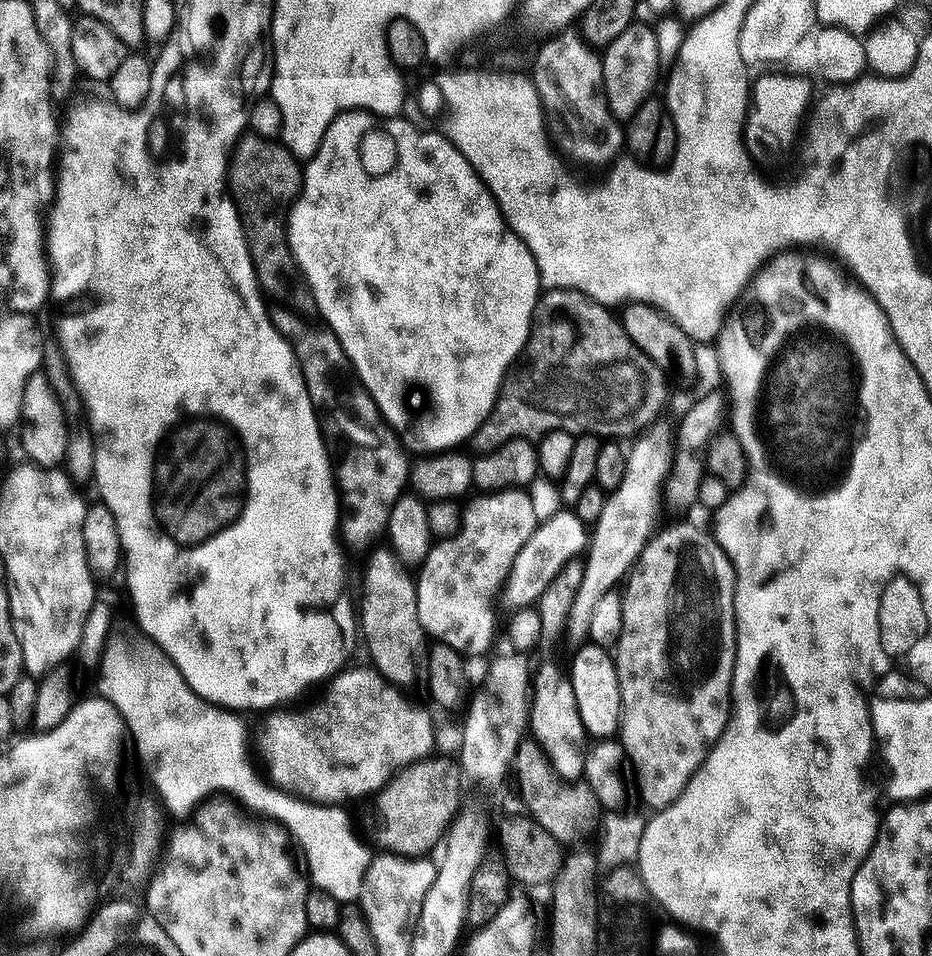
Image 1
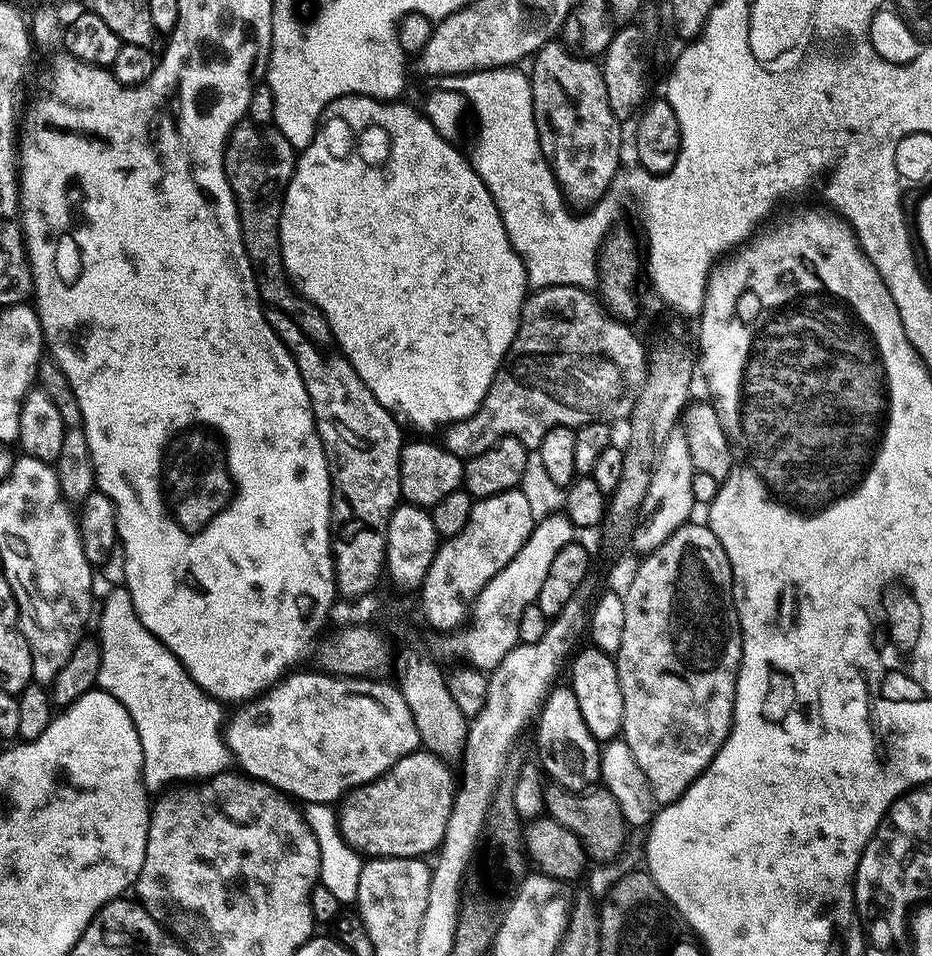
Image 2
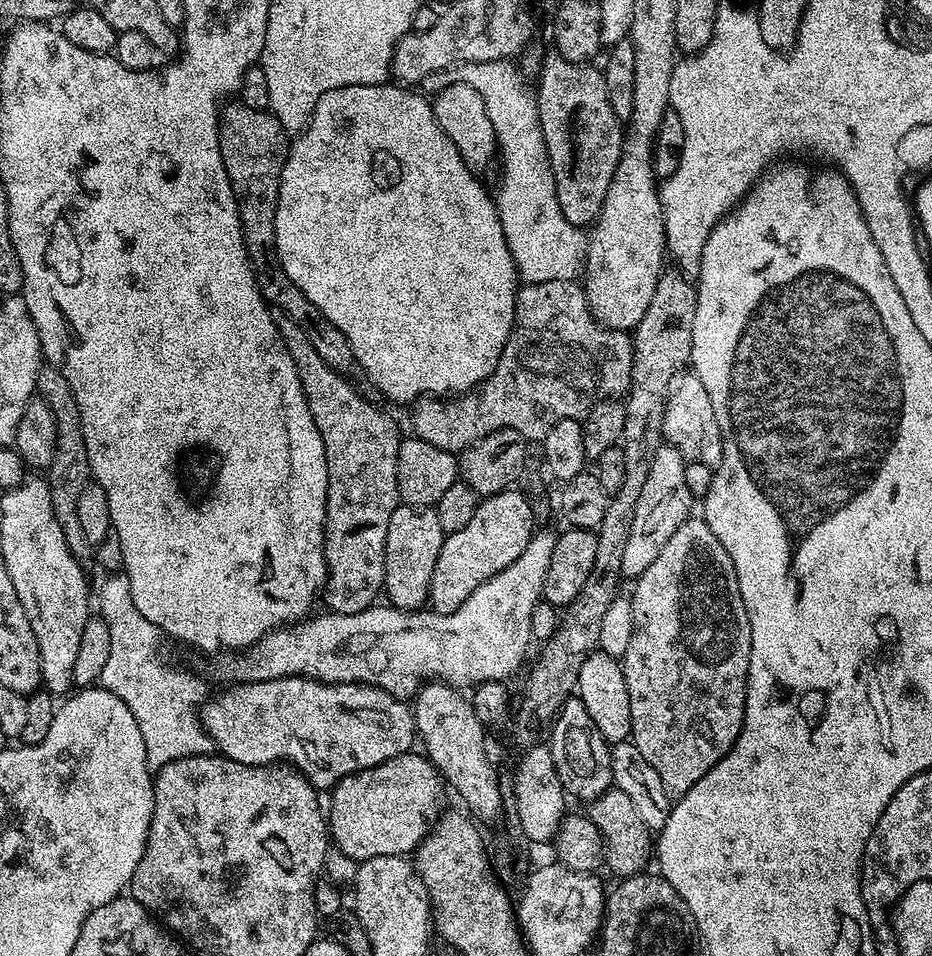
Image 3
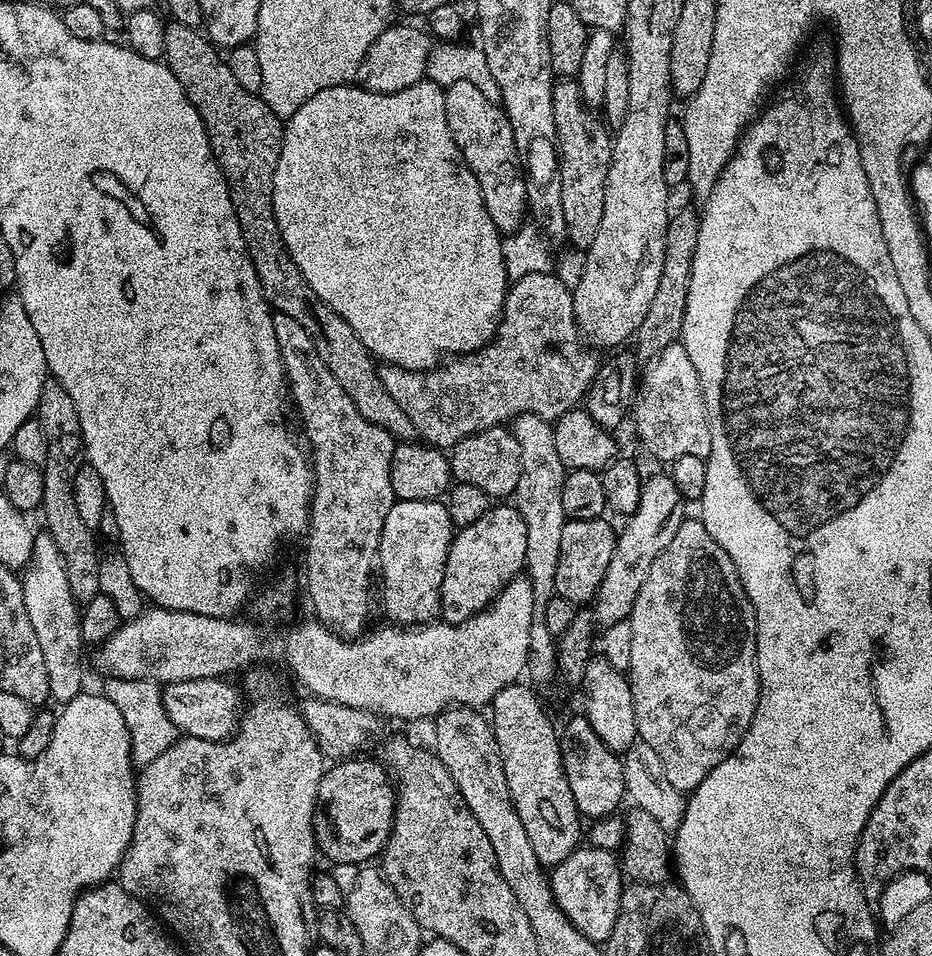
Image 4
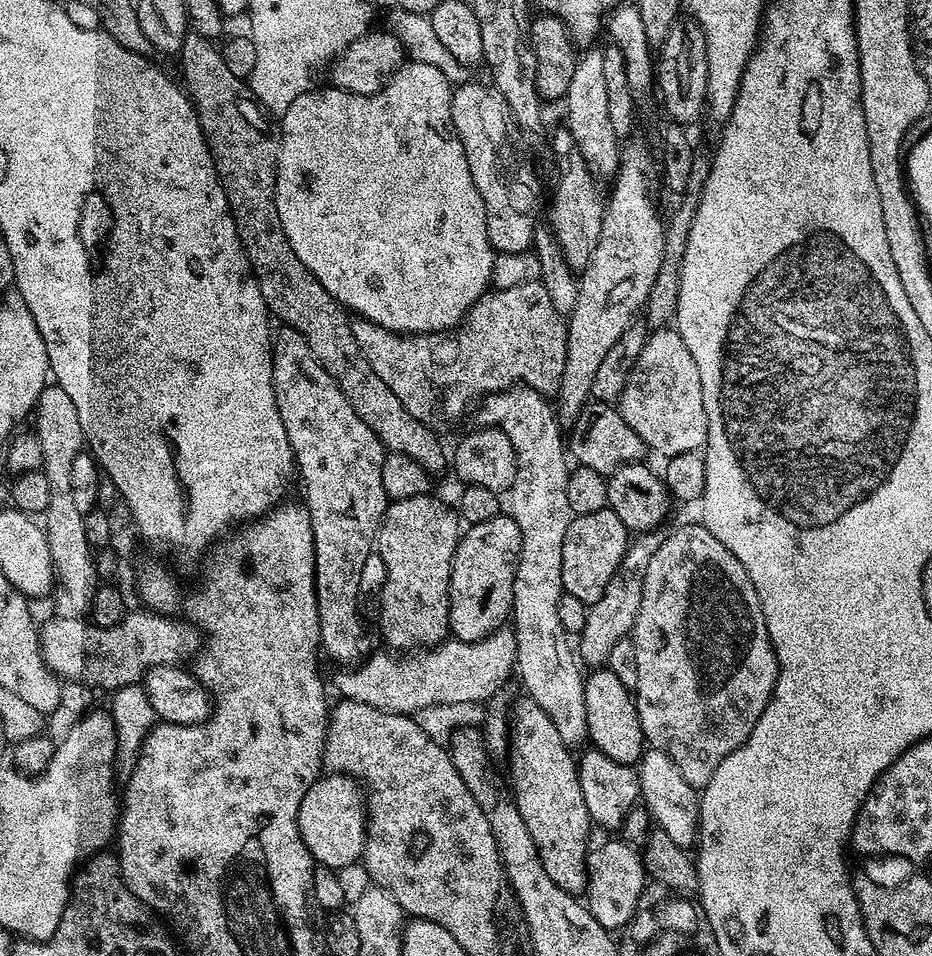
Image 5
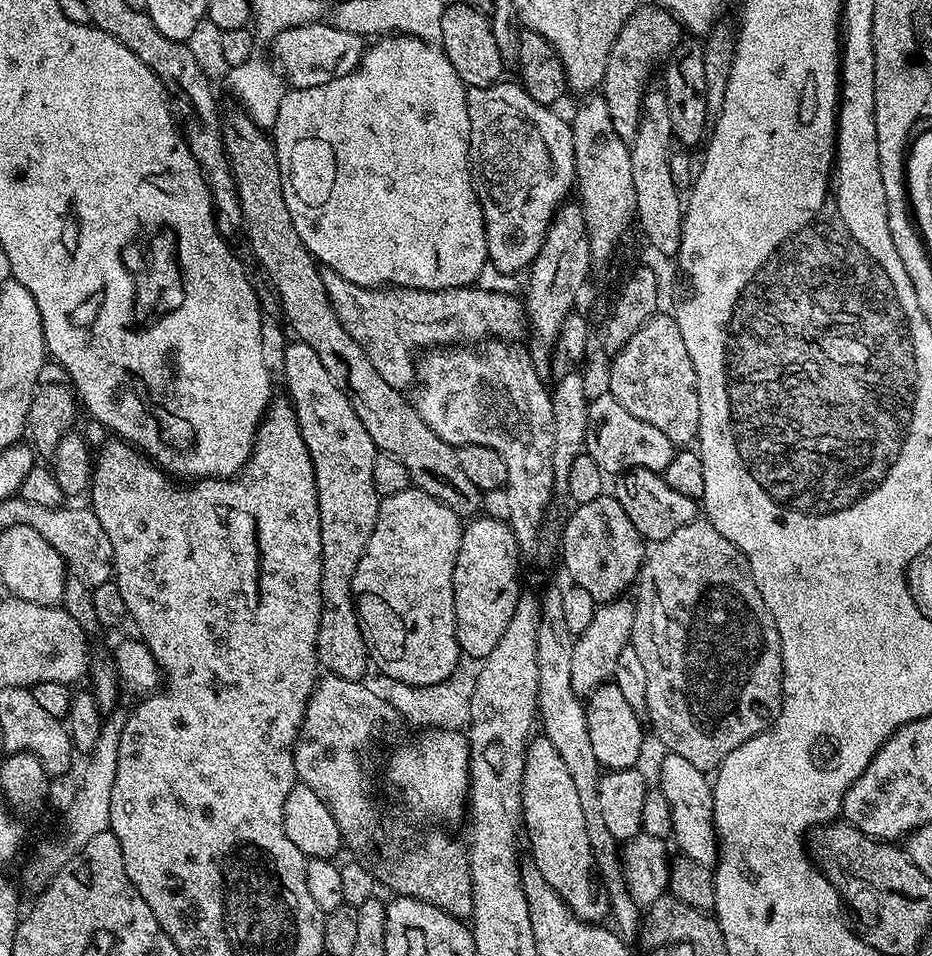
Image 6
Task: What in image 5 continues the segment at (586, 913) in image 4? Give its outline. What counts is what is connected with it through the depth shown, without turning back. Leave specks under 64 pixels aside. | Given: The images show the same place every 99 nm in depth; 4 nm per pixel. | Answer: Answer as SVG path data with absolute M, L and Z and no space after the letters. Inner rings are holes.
M623 838L608 840L600 849L589 851L586 861L586 907L603 928L620 930L636 912L646 887L644 857Z

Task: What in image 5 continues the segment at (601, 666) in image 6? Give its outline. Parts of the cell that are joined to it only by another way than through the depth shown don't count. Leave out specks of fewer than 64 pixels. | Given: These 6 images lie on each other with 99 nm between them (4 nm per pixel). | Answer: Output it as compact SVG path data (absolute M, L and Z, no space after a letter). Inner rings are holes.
M656 530L639 533L629 543L618 570L614 570L614 578L606 582L602 598L587 605L586 626L578 633L578 656L589 669L607 665L614 642L625 639L636 625L638 606L642 606L642 582L646 578L646 566L650 566L650 558L654 558L654 550L658 550L661 539L661 533Z

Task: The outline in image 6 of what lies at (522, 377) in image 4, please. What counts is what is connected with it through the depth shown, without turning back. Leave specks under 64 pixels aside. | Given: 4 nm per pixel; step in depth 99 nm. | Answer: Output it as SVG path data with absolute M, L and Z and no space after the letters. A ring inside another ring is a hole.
M324 268L320 277L326 286L330 306L334 314L338 314L338 322L346 326L346 334L350 334L350 338L354 338L354 342L358 342L358 346L366 350L366 358L374 362L374 370L378 370L378 374L382 374L382 378L386 378L390 386L401 390L411 389L416 380L416 348L424 350L429 346L444 346L447 345L444 344L447 340L468 340L471 336L484 336L487 332L501 332L504 335L501 337L504 338L525 335L526 332L526 313L519 295L494 294L475 286L450 288L443 292L399 286L363 288L342 278L342 274L338 274L333 268Z

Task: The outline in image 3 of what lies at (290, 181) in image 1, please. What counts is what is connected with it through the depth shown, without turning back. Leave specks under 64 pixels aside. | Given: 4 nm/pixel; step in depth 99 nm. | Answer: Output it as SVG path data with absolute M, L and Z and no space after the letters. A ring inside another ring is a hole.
M239 102L223 105L220 113L220 153L232 193L236 195L242 238L248 251L248 261L252 263L256 275L258 290L272 308L281 308L294 322L298 322L298 326L304 328L322 362L329 364L335 372L348 374L351 368L357 367L357 363L350 350L350 342L346 342L346 334L342 334L342 330L338 330L338 326L334 326L330 318L326 318L326 314L322 314L322 310L318 310L318 306L314 306L314 302L310 302L310 298L306 298L306 294L302 294L302 290L290 282L276 253L274 218L289 147L289 133L285 132L271 111L251 108Z

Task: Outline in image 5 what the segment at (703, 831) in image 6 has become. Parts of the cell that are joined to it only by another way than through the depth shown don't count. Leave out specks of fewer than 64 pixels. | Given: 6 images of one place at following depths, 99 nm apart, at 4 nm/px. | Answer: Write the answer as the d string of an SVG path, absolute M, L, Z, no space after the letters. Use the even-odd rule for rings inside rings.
M647 749L638 762L636 770L640 786L640 800L653 823L659 827L675 845L689 849L698 834L699 793L692 788L678 770L675 762L664 751Z

